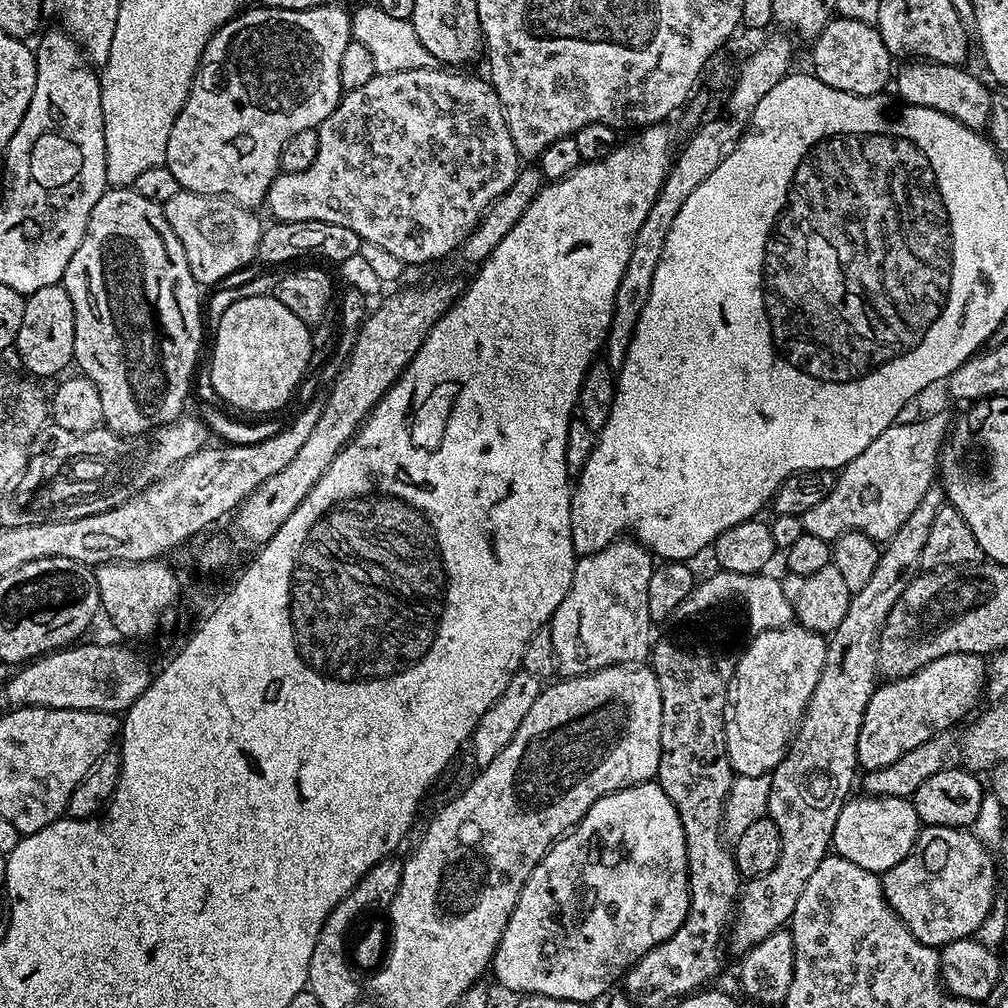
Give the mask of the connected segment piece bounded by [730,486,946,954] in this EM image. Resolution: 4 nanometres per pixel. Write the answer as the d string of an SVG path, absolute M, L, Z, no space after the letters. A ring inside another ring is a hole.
M933 486L929 488L927 494L922 498L922 502L914 510L914 514L910 514L910 518L906 518L906 522L902 522L900 529L892 535L891 540L883 545L878 564L874 567L874 574L871 575L870 580L862 590L852 593L852 601L846 610L846 618L842 618L842 622L838 622L838 626L827 637L828 649L826 650L826 662L822 662L822 674L818 678L818 686L814 686L814 694L810 698L810 702L804 711L804 717L800 720L800 726L796 729L795 736L792 737L792 743L788 745L787 752L784 757L780 759L780 765L772 769L770 775L772 781L770 782L770 794L768 802L767 815L774 822L774 826L778 826L780 837L782 838L782 850L778 854L778 862L774 866L774 870L770 870L770 874L762 874L761 876L753 876L741 887L740 894L734 909L734 915L730 921L730 948L736 951L736 954L743 954L749 952L758 942L762 942L762 938L766 938L770 934L776 932L778 928L783 928L789 923L794 914L794 906L798 902L798 894L802 892L802 886L806 884L806 878L810 878L810 874L818 868L818 862L822 862L824 857L829 855L830 845L832 842L832 830L834 822L844 801L849 799L850 793L853 791L852 779L855 778L856 772L858 776L858 765L856 762L856 742L858 740L858 730L862 726L862 718L864 717L864 710L868 705L872 692L878 686L878 665L876 662L876 650L880 643L880 632L884 628L886 618L890 614L890 610L894 606L894 602L898 602L898 598L902 598L902 590L906 590L906 586L911 580L921 571L920 559L922 558L922 550L926 545L927 534L931 528L931 523L934 522L935 515L938 514L941 507L946 504L946 497L939 487Z

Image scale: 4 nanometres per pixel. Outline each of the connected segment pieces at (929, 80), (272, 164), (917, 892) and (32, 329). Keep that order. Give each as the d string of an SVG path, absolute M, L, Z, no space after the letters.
M904 62L895 69L894 88L900 91L899 99L905 104L917 104L930 110L938 110L958 122L962 122L967 128L983 129L988 122L988 115L992 113L992 92L976 76L967 72L967 67L954 64L933 64L931 62Z
M326 2L317 8L310 10L274 10L273 8L253 7L245 10L239 16L235 16L230 22L226 22L212 36L212 41L206 46L206 50L200 59L200 69L192 80L192 89L170 130L170 138L166 142L166 158L164 164L178 178L181 189L186 192L198 194L210 194L211 196L227 196L243 208L259 209L267 201L270 186L276 181L280 172L280 155L282 146L294 138L294 134L302 134L307 128L319 129L324 119L340 105L342 89L338 82L338 62L342 62L342 53L352 40L352 17L349 9L339 8L332 2Z
M933 824L921 827L916 836L916 847L911 854L902 858L898 866L883 873L882 883L884 897L889 906L898 914L898 918L926 946L937 950L945 944L955 940L967 940L975 935L986 914L997 901L998 872L994 867L992 856L985 844L980 841L975 831L968 828L951 828L950 826L934 826Z
M63 285L42 287L25 301L22 326L19 327L14 352L24 363L23 371L33 377L59 377L67 364L74 360L74 316L73 303Z

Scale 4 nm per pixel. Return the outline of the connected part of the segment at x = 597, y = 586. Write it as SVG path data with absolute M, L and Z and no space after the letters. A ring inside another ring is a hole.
M621 538L576 561L566 598L550 621L557 669L565 677L584 676L599 668L632 666L649 659L654 622L646 606L646 586L654 557L643 544Z

